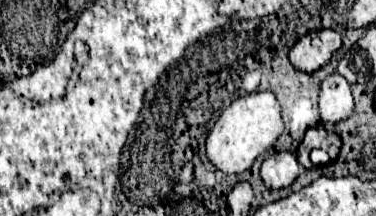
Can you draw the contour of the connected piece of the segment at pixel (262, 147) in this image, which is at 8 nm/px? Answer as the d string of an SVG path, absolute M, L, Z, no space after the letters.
M249 93L233 101L219 117L207 137L207 157L223 173L243 173L253 161L263 155L283 133L281 107L273 93Z

